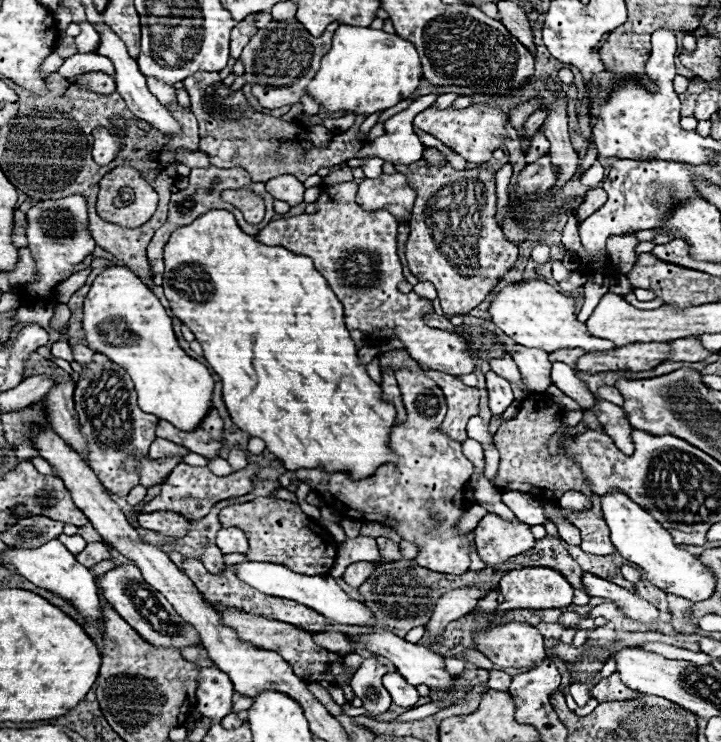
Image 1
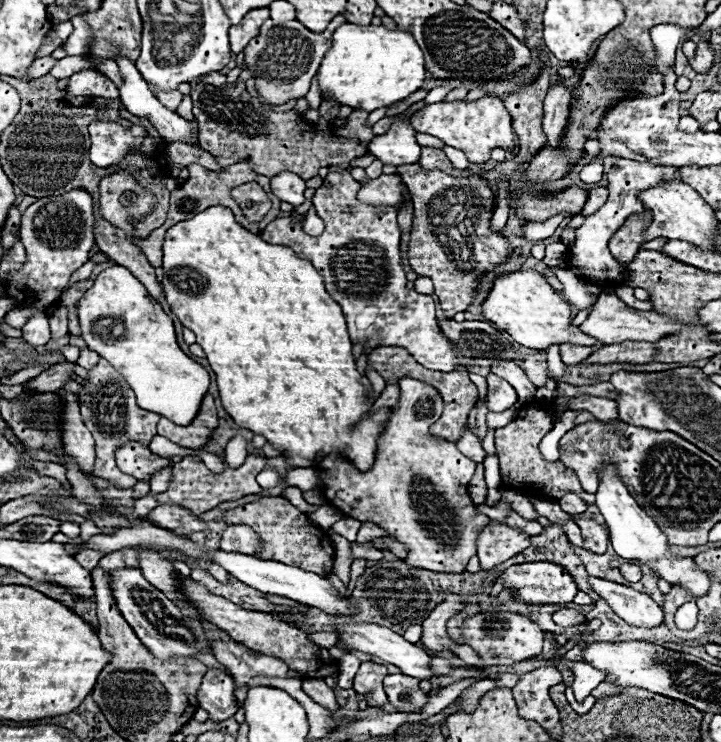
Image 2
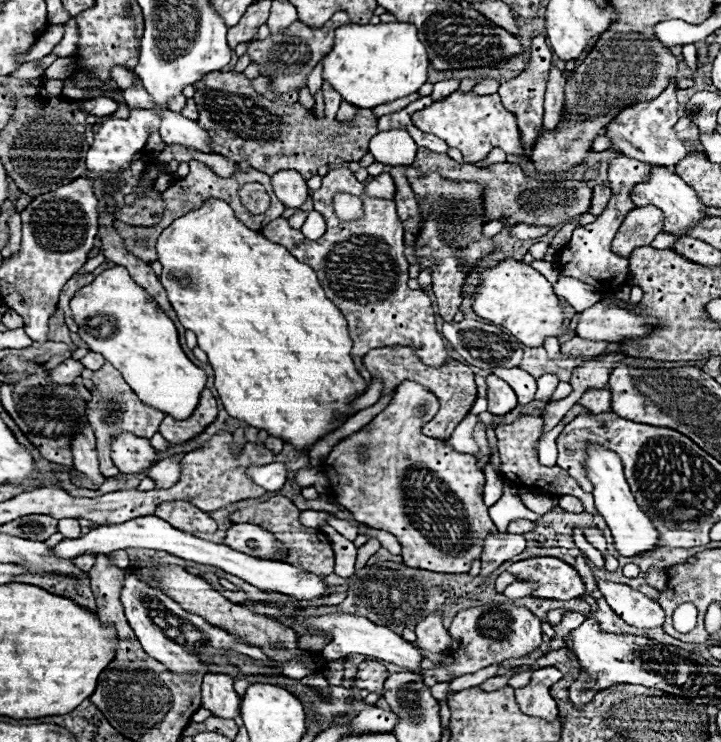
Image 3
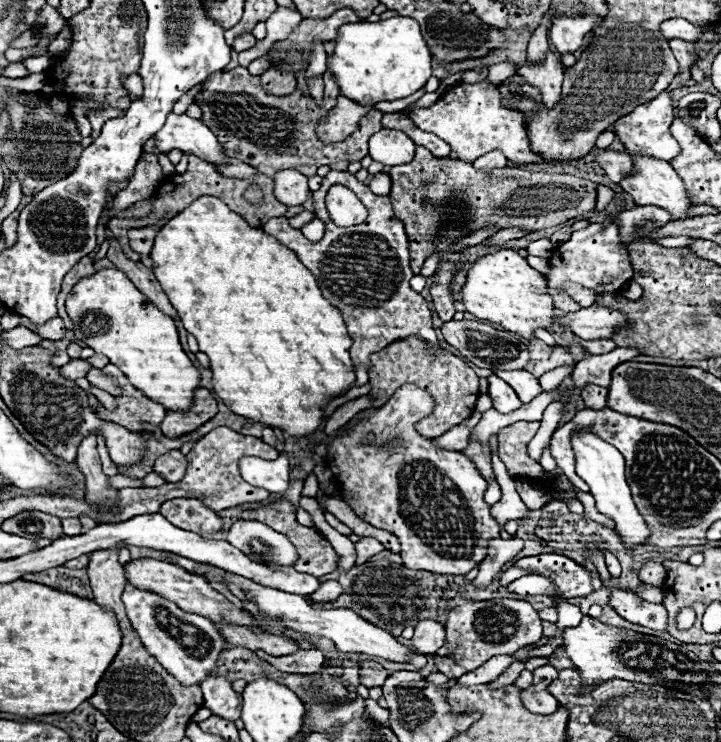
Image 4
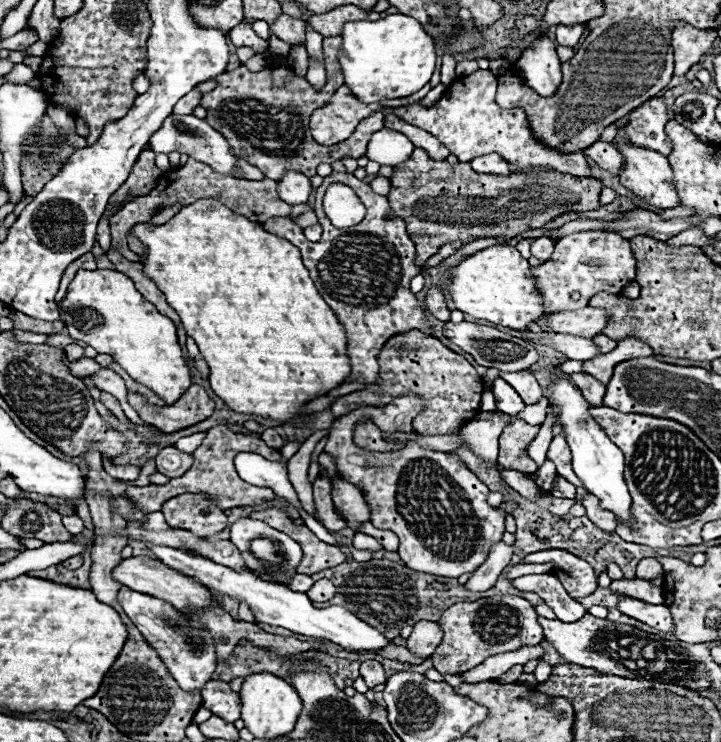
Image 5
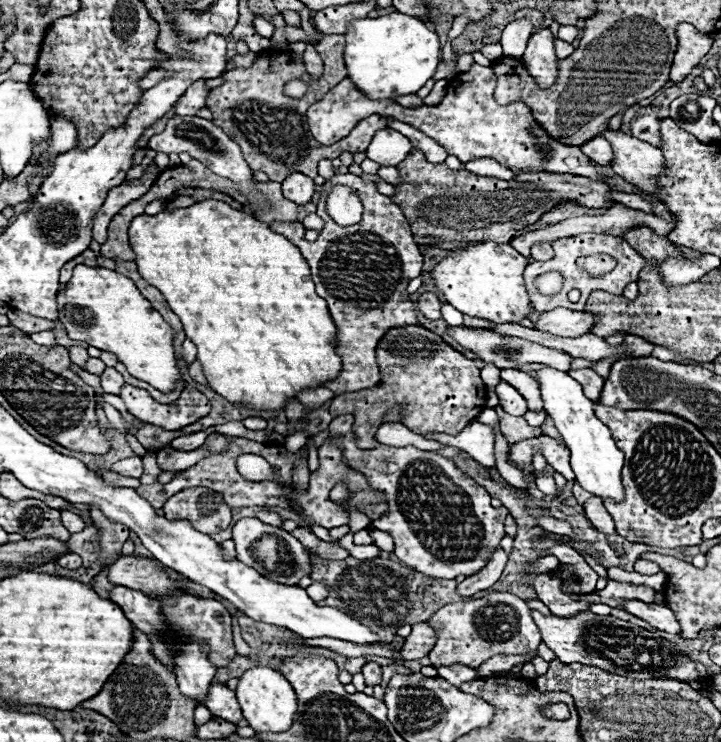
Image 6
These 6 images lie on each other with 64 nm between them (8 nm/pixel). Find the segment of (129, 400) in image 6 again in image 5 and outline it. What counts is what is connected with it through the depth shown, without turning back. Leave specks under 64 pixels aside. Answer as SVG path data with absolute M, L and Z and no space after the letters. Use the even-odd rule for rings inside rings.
M192 384L174 406L164 406L164 408L160 408L160 412L154 412L152 406L144 404L144 398L140 394L128 392L128 402L132 408L136 408L136 412L140 414L142 420L146 420L148 424L154 424L164 434L172 434L172 432L190 428L190 426L210 418L216 408L214 400L210 400L206 390L198 384Z

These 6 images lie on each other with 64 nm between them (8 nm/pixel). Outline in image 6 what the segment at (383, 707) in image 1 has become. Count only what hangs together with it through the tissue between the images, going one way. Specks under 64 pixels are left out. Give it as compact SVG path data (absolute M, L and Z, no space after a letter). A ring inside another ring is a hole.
M366 662L362 666L362 674L366 678L366 686L376 686L382 682L382 666L376 662Z

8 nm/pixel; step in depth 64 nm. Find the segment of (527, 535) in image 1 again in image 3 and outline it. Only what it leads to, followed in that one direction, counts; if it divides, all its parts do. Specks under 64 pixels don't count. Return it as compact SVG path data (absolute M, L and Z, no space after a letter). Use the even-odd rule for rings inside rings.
M496 532L488 534L484 538L480 562L482 562L482 572L480 576L490 576L502 562L514 558L526 548L526 538L522 534L510 534L510 532Z

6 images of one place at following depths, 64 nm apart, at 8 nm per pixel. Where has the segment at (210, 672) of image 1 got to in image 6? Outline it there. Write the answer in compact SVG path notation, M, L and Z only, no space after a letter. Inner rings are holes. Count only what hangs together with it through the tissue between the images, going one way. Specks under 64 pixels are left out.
M212 682L206 694L206 702L204 706L218 718L224 718L226 722L236 724L238 720L242 720L242 710L240 704L236 702L236 694L232 690L226 688L226 684L220 682Z

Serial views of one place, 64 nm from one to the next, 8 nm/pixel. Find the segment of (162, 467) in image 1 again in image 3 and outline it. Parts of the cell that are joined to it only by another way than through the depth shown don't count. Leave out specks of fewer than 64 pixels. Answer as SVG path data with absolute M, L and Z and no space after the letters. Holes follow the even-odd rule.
M120 434L112 442L112 460L122 474L140 474L156 464L160 458L146 438Z

